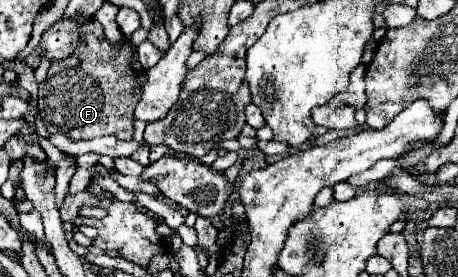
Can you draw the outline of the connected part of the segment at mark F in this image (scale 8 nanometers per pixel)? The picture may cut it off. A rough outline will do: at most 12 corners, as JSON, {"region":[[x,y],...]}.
{"region":[[126,39],[82,45],[38,85],[48,133],[130,141],[146,69]]}

